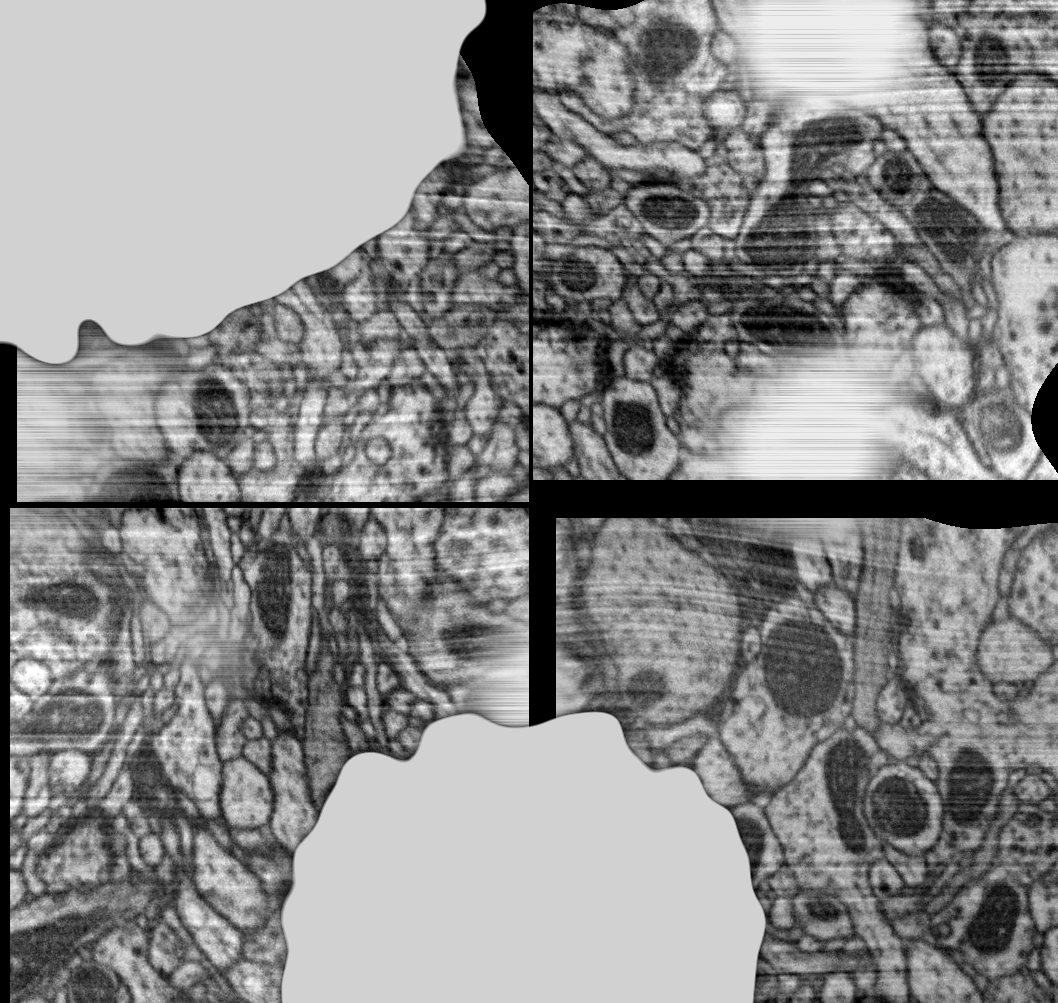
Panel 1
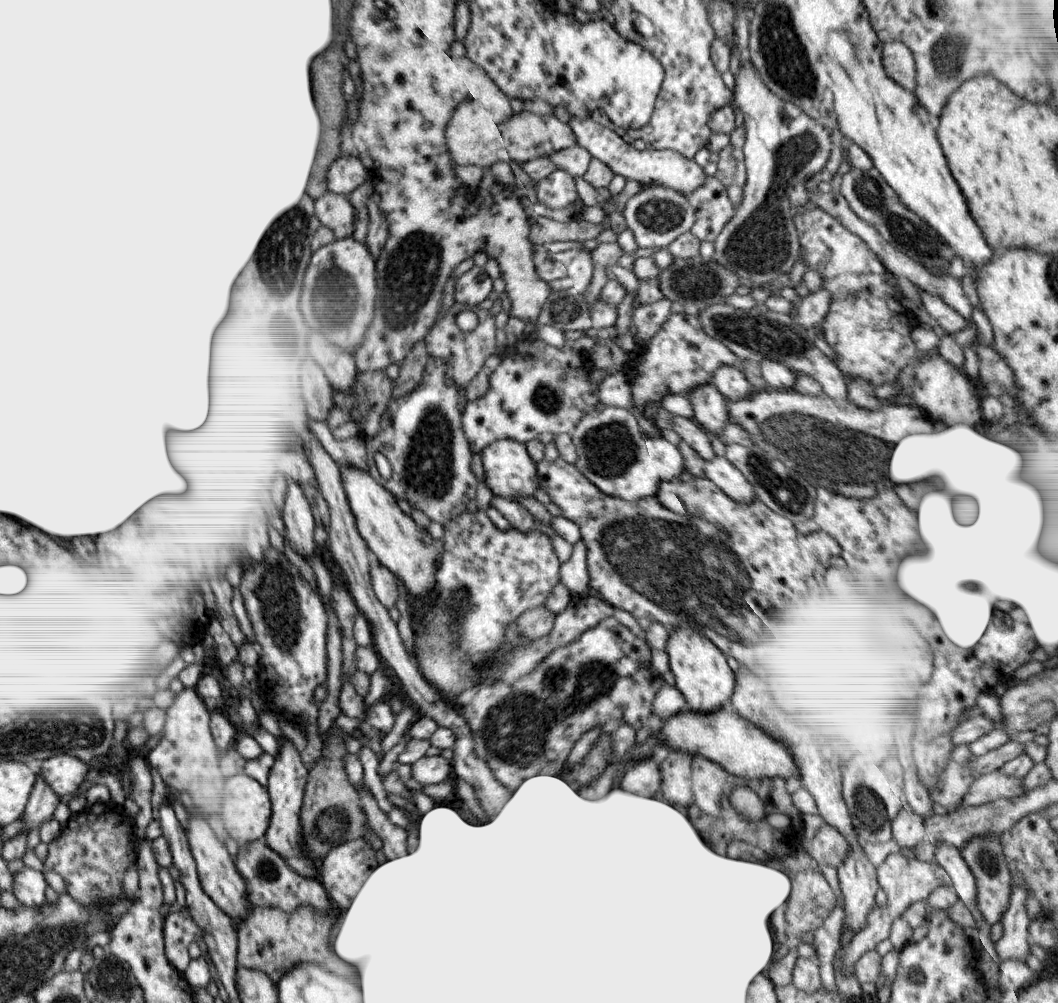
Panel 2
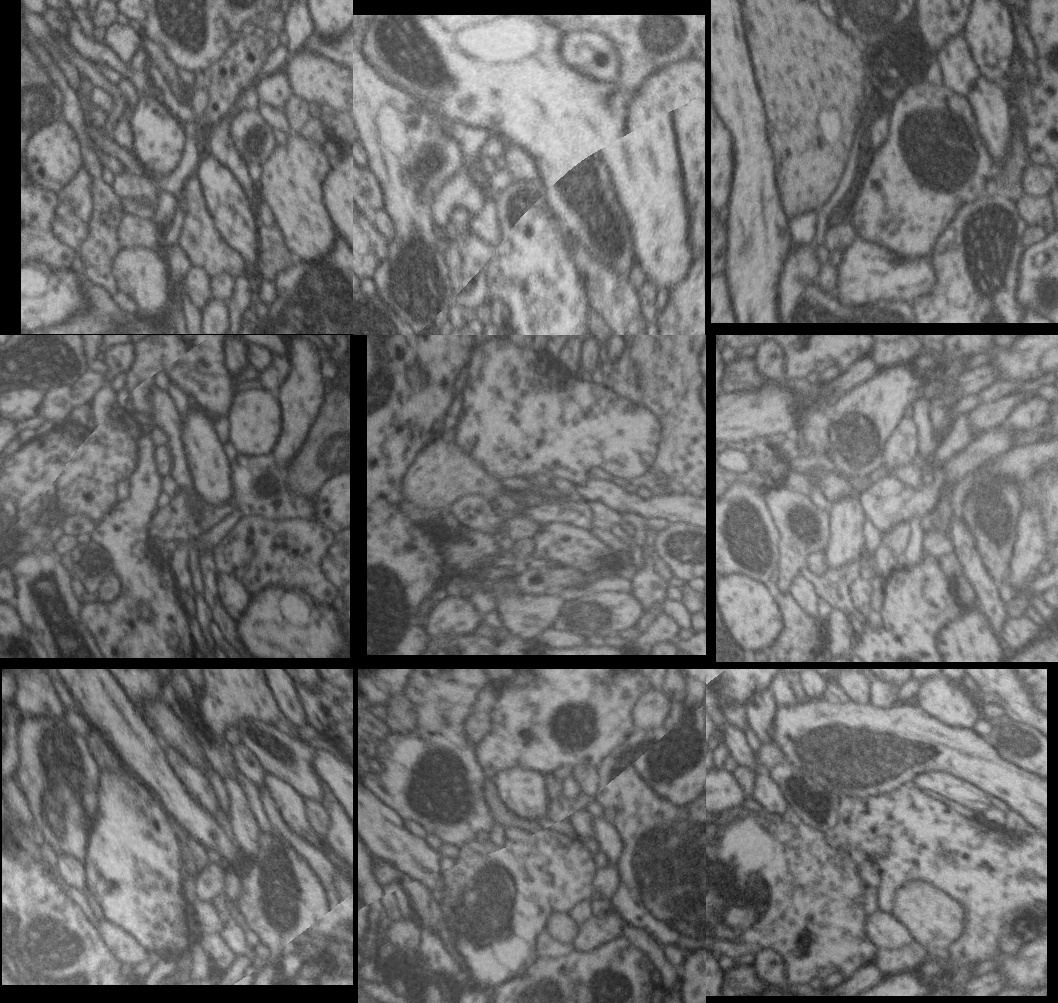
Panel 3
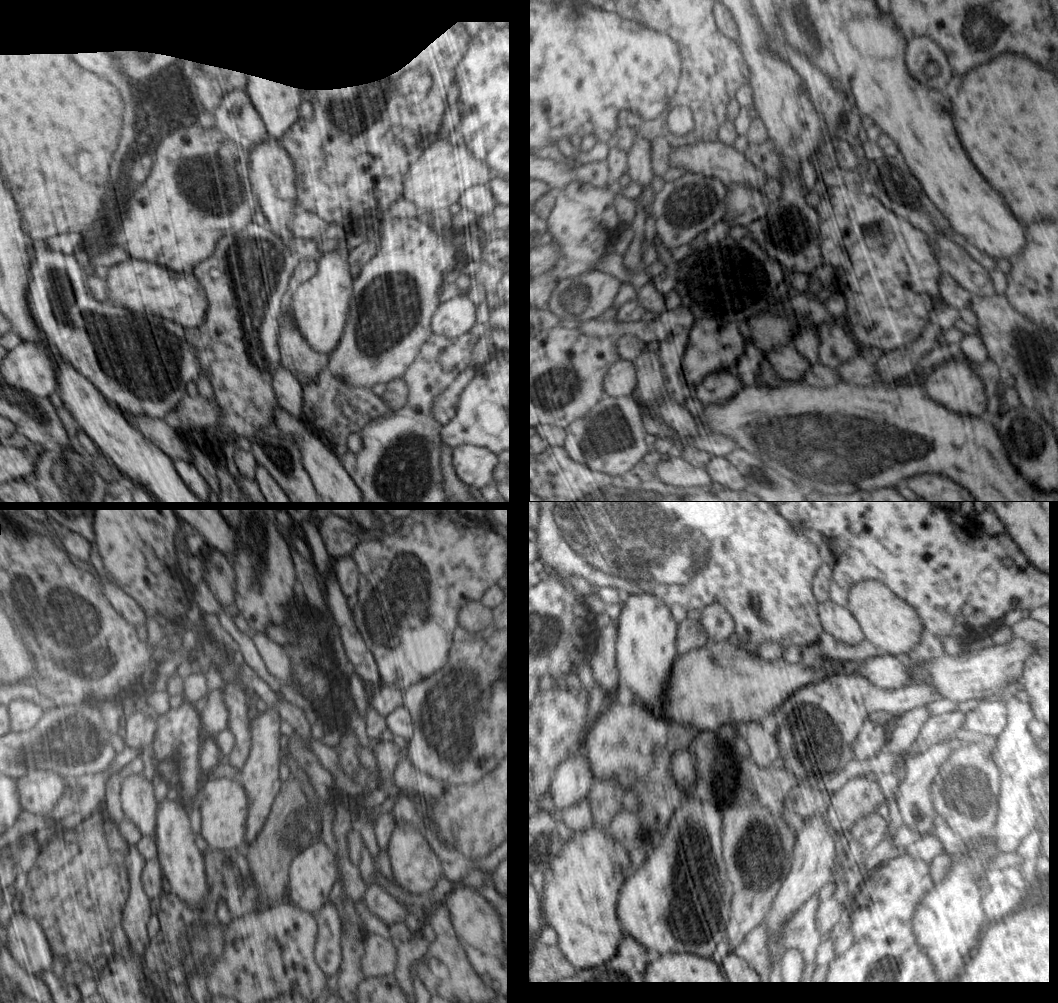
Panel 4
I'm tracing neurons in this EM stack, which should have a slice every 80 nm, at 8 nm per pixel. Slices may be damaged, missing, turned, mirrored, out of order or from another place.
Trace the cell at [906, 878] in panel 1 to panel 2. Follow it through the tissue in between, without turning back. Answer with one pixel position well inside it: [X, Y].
[340, 370]

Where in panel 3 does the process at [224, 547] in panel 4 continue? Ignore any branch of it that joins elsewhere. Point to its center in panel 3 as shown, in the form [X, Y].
[758, 249]

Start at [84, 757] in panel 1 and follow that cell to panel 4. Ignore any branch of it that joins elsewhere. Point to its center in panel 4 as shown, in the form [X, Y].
[41, 793]

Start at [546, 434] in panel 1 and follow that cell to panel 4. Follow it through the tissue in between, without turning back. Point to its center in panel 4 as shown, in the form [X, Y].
[475, 465]

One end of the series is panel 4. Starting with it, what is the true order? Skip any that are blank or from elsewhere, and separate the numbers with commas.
4, 3, 2, 1

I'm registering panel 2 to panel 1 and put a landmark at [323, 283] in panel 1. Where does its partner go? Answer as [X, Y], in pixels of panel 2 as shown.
[871, 809]

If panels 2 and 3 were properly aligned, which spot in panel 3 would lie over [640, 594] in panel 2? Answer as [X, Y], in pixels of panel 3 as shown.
[664, 914]

